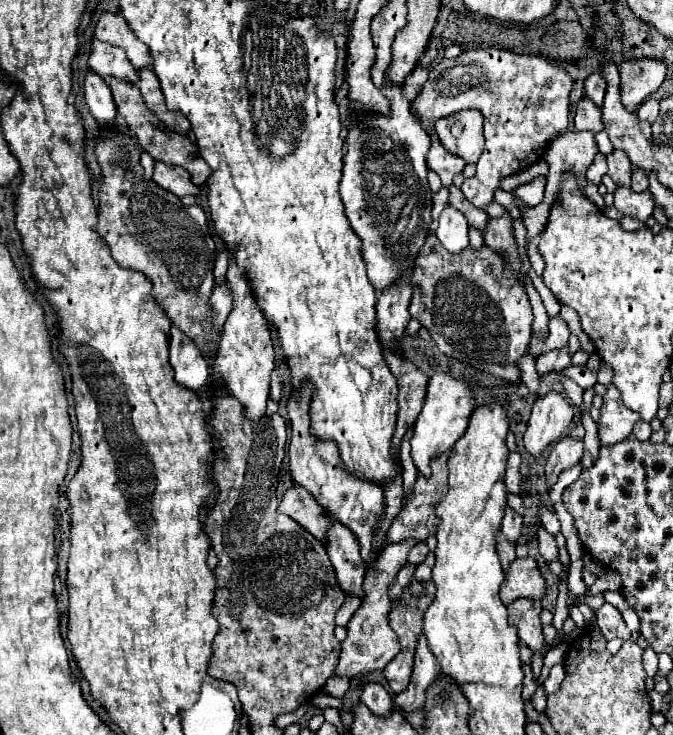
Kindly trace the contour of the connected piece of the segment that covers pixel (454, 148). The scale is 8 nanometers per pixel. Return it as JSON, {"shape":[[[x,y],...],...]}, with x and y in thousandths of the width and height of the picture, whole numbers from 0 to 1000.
{"shape":[[[688,148],[682,154],[673,154],[673,156],[664,156],[646,165],[646,178],[664,205],[691,216],[691,222],[709,222],[715,203],[718,203],[718,165],[721,159],[712,156],[709,148]]]}

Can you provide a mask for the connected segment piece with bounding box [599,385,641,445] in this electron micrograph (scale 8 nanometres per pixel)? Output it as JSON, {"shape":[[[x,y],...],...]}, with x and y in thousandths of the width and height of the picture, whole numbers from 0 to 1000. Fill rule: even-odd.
{"shape":[[[905,524],[896,554],[893,554],[893,576],[890,576],[890,597],[893,605],[911,605],[938,592],[941,578],[949,573],[949,562],[932,556],[923,546],[920,529]]]}

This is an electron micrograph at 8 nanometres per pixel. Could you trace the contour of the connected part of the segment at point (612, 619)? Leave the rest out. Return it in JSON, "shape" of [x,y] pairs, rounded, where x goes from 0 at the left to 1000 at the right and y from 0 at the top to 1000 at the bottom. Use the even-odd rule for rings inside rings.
{"shape":[[[899,820],[893,829],[887,829],[887,850],[890,850],[893,861],[899,864],[899,869],[914,869],[914,867],[920,867],[920,869],[941,869],[944,867],[932,856],[923,834],[905,820]]]}

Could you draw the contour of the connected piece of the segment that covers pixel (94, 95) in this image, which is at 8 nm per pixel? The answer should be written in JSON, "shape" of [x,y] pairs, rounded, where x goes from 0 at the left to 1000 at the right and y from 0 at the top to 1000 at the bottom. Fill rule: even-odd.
{"shape":[[[132,97],[126,102],[123,116],[126,116],[123,132],[126,132],[126,140],[135,151],[135,156],[144,162],[147,170],[165,170],[174,162],[174,154],[171,154],[171,140],[168,140],[159,110],[153,105],[147,105],[144,99]]]}

